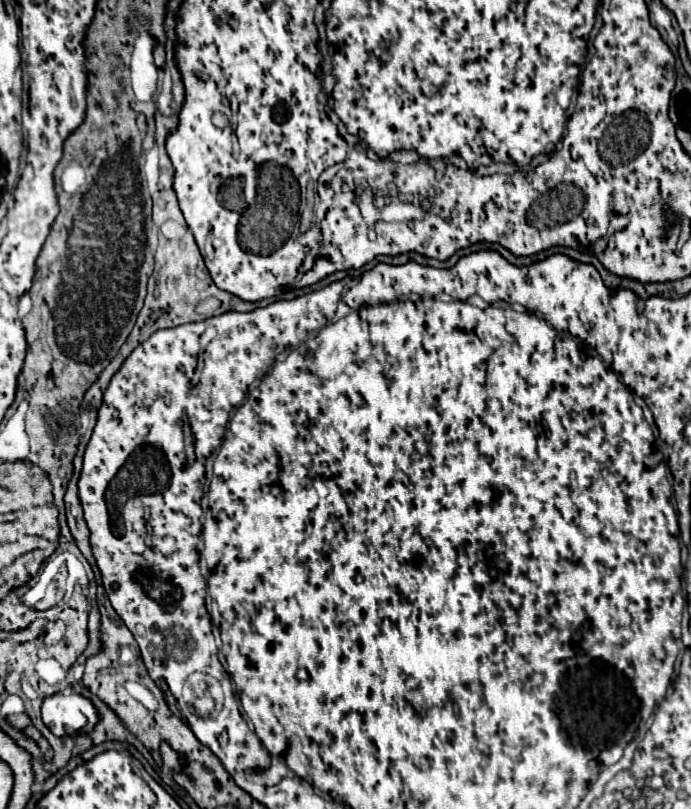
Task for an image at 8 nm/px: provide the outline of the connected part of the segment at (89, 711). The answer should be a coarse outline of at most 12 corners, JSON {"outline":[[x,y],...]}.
{"outline":[[81,694],[43,700],[41,718],[55,736],[91,732],[97,712]]}

